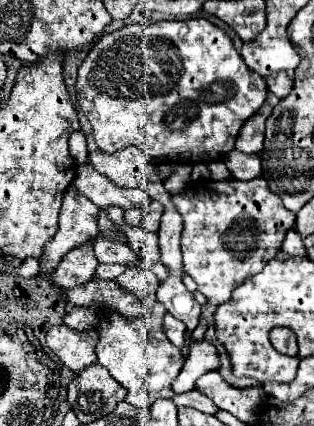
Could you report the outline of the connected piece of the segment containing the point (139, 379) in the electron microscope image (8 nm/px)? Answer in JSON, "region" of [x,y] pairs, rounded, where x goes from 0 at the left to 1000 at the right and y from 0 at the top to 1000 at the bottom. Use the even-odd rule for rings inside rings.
{"region":[[[306,561],[299,594],[318,617],[401,617],[408,631],[369,660],[382,674],[401,674],[420,692],[433,692],[446,702],[446,711],[465,711],[465,739],[452,739],[452,749],[439,749],[427,758],[408,758],[408,749],[369,744],[357,730],[350,735],[338,730],[338,739],[318,744],[318,768],[312,768],[318,800],[306,810],[312,852],[331,857],[350,871],[350,880],[408,918],[395,941],[427,955],[459,960],[459,955],[484,955],[497,937],[554,932],[548,894],[573,876],[573,819],[554,815],[510,772],[516,739],[529,735],[529,725],[497,707],[497,678],[503,678],[510,660],[497,655],[497,646],[484,636],[459,636],[459,631],[433,627],[439,603],[395,570]]]}

